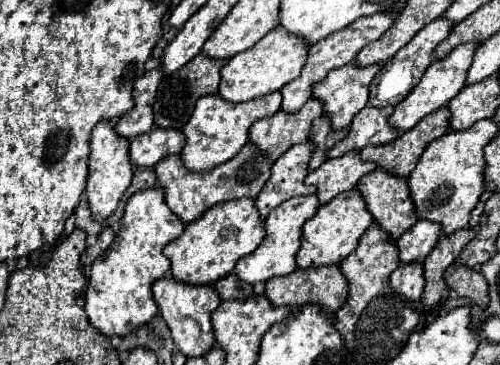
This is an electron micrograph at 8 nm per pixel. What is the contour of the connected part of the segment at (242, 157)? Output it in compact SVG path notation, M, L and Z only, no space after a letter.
M245 144L245 148L239 150L235 158L215 166L209 172L189 172L179 156L169 156L167 160L155 164L155 176L157 176L157 186L163 190L165 202L171 208L171 212L179 216L185 224L189 224L201 218L205 210L209 210L219 202L227 202L235 198L255 198L271 176L271 164L273 162L263 158L263 154L259 154L259 150L253 144Z

